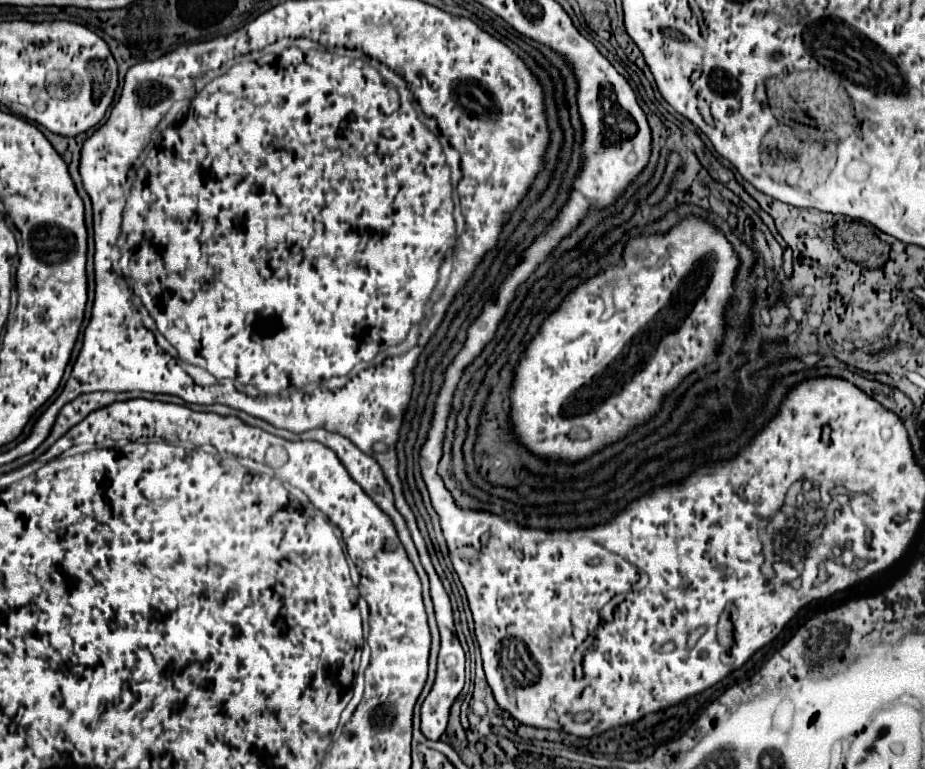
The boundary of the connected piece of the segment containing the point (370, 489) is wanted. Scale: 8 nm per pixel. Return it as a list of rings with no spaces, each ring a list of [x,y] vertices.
[[[208,406],[208,408],[204,408],[204,410],[210,410],[210,412],[216,412],[216,414],[222,414],[222,416],[236,416],[236,418],[240,418],[240,420],[244,420],[246,424],[250,424],[250,426],[258,426],[258,428],[262,428],[262,430],[266,430],[266,432],[270,432],[270,434],[274,434],[274,436],[280,436],[280,438],[286,438],[286,440],[316,440],[316,442],[320,442],[320,444],[324,444],[324,446],[328,446],[328,448],[332,448],[336,454],[338,454],[338,458],[340,458],[340,462],[346,466],[346,470],[350,472],[350,476],[364,488],[364,492],[394,520],[394,526],[396,526],[396,530],[398,530],[398,536],[400,536],[400,540],[402,540],[402,544],[404,544],[404,548],[406,548],[406,552],[408,552],[408,556],[410,556],[410,560],[412,560],[412,564],[414,564],[414,568],[418,568],[418,564],[420,564],[420,558],[418,558],[418,552],[416,552],[416,546],[414,546],[414,542],[412,542],[412,536],[410,536],[410,530],[408,530],[408,526],[406,526],[406,520],[404,520],[404,516],[396,510],[396,506],[394,506],[394,494],[392,494],[392,488],[390,488],[390,484],[388,484],[388,480],[386,480],[386,476],[384,476],[384,472],[382,472],[382,468],[380,468],[380,464],[372,458],[372,456],[368,456],[368,454],[364,454],[362,450],[358,450],[358,446],[356,444],[352,444],[348,438],[344,438],[344,436],[340,436],[340,434],[332,434],[332,432],[326,432],[326,430],[310,430],[310,432],[304,432],[304,434],[292,434],[292,432],[288,432],[288,430],[280,430],[280,428],[274,428],[274,426],[270,426],[268,422],[264,422],[264,420],[260,420],[260,418],[254,418],[254,416],[248,416],[246,412],[238,412],[238,410],[234,410],[234,408],[228,408],[228,406]]]

